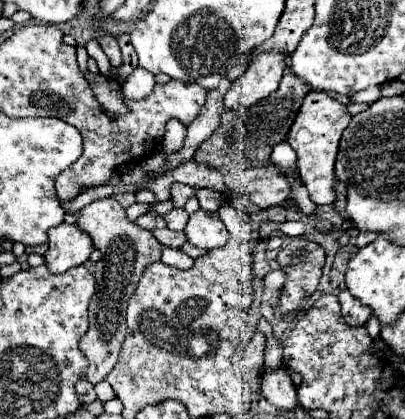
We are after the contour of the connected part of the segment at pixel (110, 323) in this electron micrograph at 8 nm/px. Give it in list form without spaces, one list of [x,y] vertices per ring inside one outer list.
[[[114,197],[100,199],[86,205],[80,211],[78,227],[92,237],[94,247],[102,253],[102,259],[96,263],[96,271],[94,271],[96,291],[90,299],[90,327],[80,339],[80,351],[88,359],[86,379],[90,383],[100,383],[108,375],[108,371],[112,371],[112,367],[116,365],[118,351],[126,335],[128,299],[134,293],[144,269],[150,263],[160,261],[162,245],[158,243],[158,239],[154,243],[154,235],[148,229],[142,229],[134,221],[130,221],[126,217],[126,211]]]

